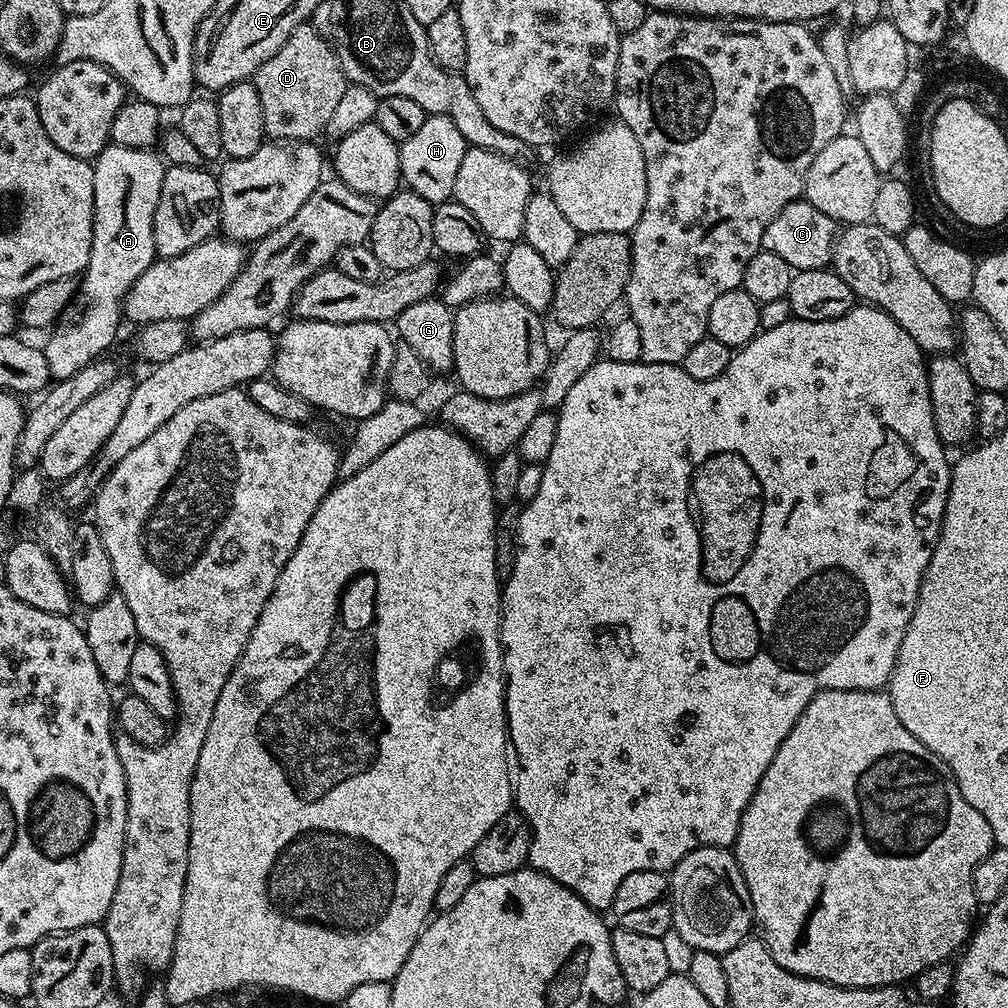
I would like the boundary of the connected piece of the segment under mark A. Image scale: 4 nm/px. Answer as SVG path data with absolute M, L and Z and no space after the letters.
M109 143L95 157L94 170L94 218L92 219L92 245L90 246L90 262L82 273L78 284L79 303L88 304L73 320L65 319L64 332L53 331L48 344L43 345L46 362L50 362L50 374L53 381L70 378L70 374L78 374L88 364L101 359L104 352L116 340L116 331L122 320L122 305L128 292L138 278L157 259L154 246L154 210L158 206L158 198L162 190L162 178L166 167L165 161L155 151L147 148L131 148L121 144Z

